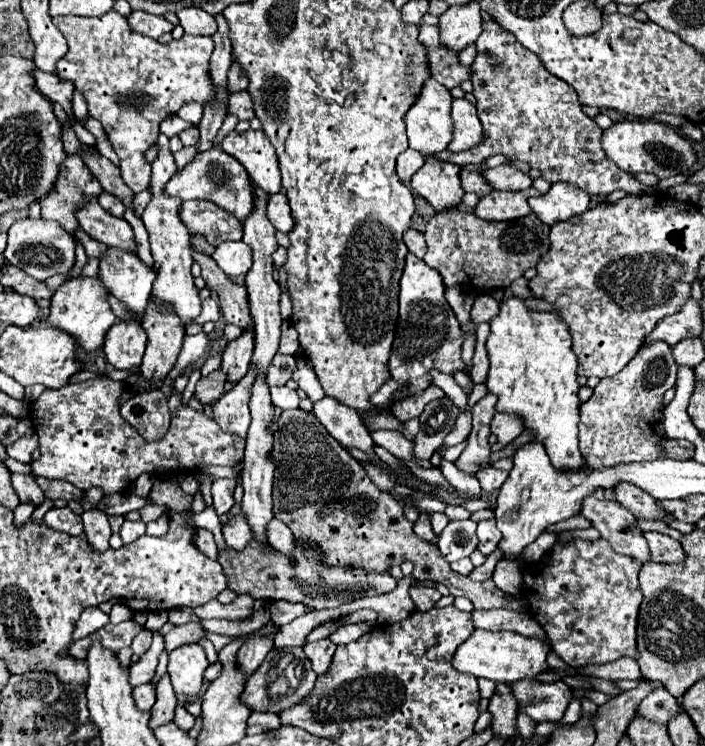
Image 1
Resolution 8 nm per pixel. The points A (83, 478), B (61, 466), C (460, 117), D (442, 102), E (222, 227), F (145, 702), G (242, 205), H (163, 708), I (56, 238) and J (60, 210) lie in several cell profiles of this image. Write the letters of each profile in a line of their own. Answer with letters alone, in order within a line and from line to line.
A B
C
D
E
F
G
H
I
J

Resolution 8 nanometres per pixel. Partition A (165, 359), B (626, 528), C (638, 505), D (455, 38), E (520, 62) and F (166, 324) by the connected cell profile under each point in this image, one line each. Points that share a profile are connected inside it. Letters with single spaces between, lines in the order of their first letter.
A F
B
C
D
E

